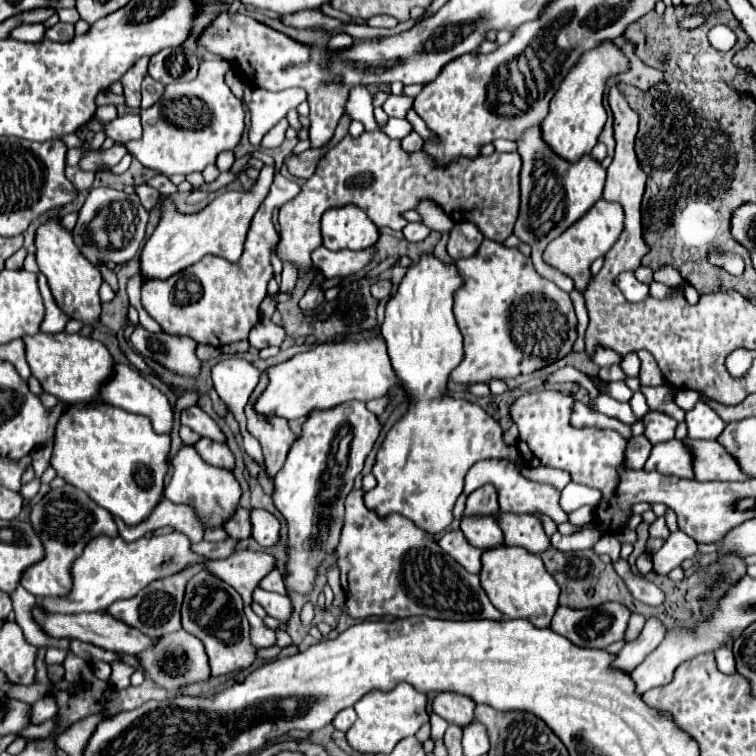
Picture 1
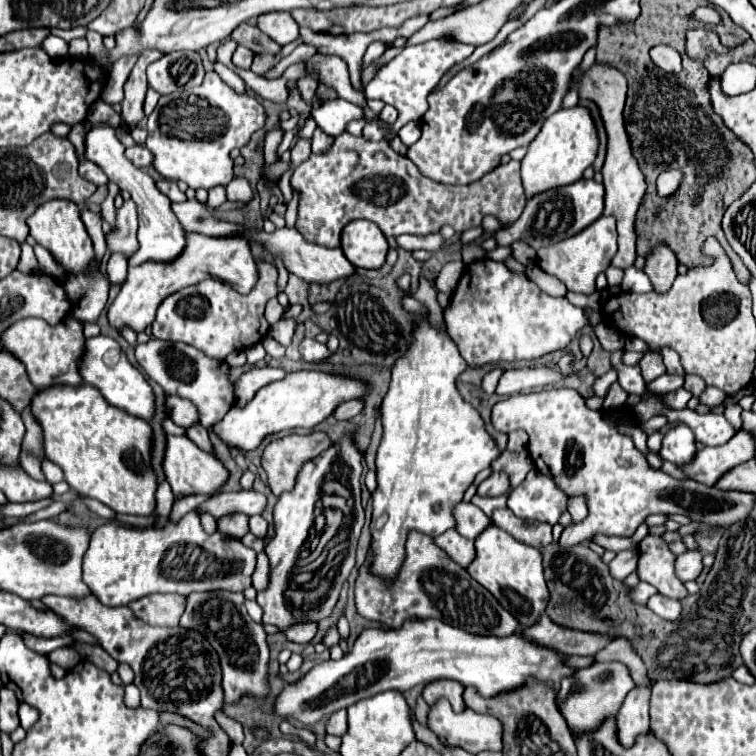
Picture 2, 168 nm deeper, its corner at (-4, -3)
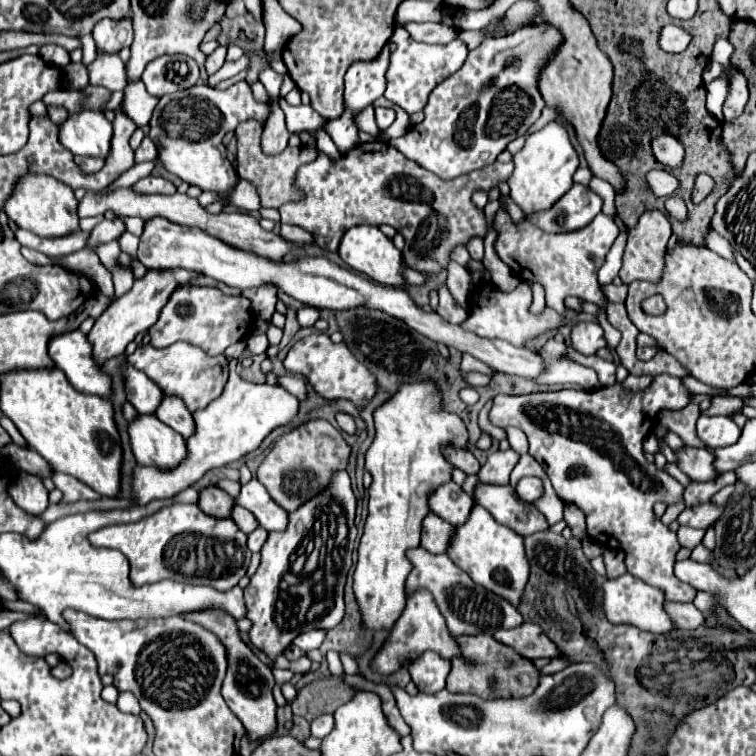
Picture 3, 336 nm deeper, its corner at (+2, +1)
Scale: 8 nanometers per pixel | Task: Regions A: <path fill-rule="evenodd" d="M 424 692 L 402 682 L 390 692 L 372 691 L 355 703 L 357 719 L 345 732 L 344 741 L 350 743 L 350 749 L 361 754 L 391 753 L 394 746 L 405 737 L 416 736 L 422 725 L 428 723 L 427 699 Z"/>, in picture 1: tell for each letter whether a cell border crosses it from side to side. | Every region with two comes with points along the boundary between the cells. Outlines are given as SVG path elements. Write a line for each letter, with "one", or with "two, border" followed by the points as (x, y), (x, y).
A: one

